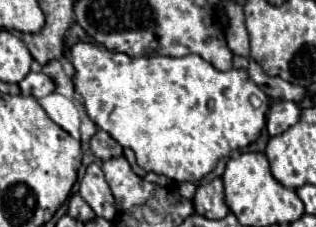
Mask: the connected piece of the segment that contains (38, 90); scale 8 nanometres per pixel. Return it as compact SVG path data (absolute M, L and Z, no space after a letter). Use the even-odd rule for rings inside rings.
M31 71L21 83L21 93L23 95L33 95L35 99L41 99L49 93L55 91L55 81L51 77L47 77L43 71Z

